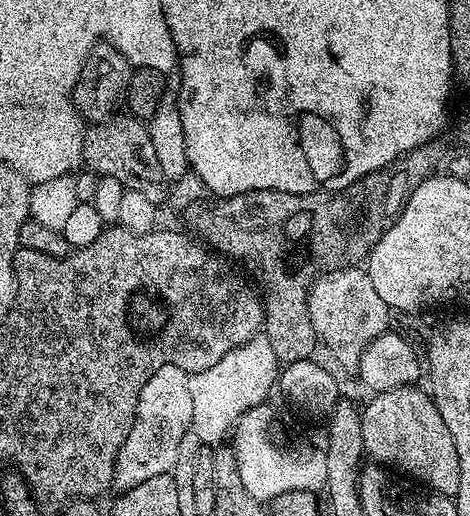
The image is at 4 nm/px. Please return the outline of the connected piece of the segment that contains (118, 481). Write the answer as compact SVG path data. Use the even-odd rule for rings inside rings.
M163 367L155 371L142 385L140 395L136 399L136 416L132 428L122 449L118 449L114 465L112 487L117 492L134 489L134 485L142 485L142 481L150 481L150 477L175 472L178 444L190 430L194 410L188 377L189 372L182 369Z

